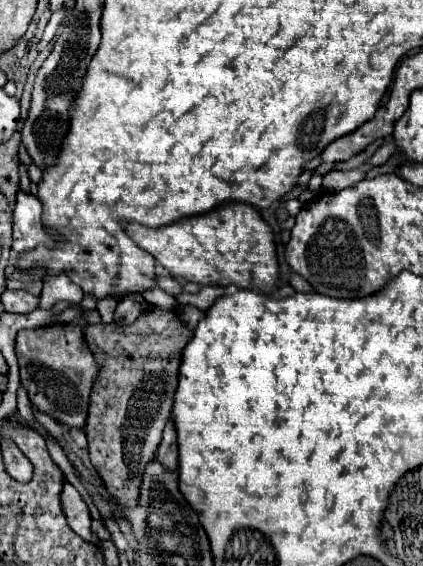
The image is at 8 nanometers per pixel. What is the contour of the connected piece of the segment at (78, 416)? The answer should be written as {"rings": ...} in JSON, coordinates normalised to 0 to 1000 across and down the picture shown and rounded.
{"rings":[[[128,571],[90,581],[47,585],[38,595],[38,627],[47,645],[47,673],[66,691],[85,726],[128,737],[165,758],[199,758],[208,740],[213,687],[232,666],[232,648],[217,620],[199,606],[189,571]]]}

